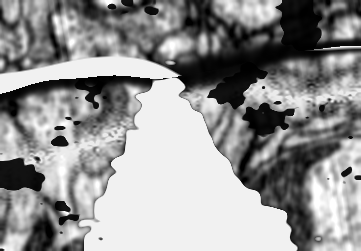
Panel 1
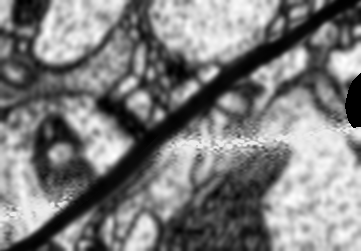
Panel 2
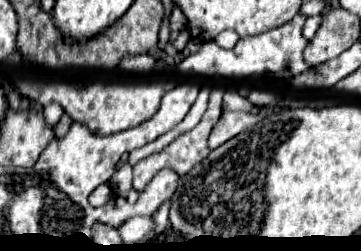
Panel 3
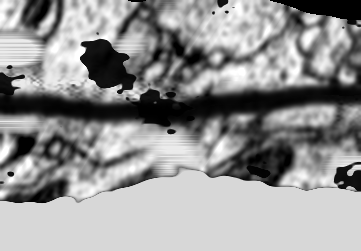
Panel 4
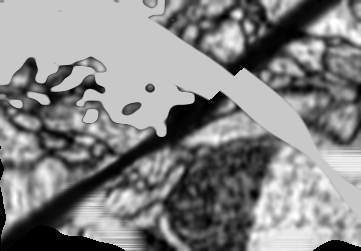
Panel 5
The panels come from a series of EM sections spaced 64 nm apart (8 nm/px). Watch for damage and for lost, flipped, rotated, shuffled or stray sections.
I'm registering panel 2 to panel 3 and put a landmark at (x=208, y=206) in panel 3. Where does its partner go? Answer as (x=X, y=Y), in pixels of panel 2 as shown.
(x=196, y=244)

